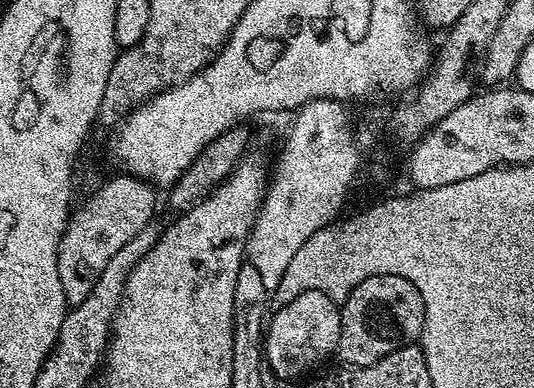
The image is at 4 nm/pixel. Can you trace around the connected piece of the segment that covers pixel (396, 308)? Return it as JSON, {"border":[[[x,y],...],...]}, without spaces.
{"border":[[[374,275],[358,283],[350,291],[350,295],[339,306],[341,315],[341,335],[335,349],[335,356],[341,357],[345,366],[366,367],[378,363],[386,355],[398,351],[402,347],[419,342],[424,332],[424,304],[422,295],[410,279],[402,279],[398,275]]]}

